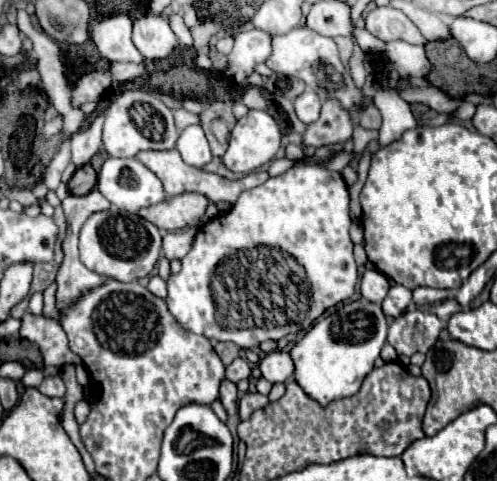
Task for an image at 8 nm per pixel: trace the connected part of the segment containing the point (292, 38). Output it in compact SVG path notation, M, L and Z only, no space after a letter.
M298 27L298 29L292 29L290 33L276 35L274 41L272 41L272 47L274 47L274 51L268 57L266 65L274 73L280 71L284 75L292 75L292 77L302 79L310 89L314 89L320 95L320 99L336 97L348 111L352 109L352 105L356 105L358 111L362 109L360 107L362 91L354 87L354 81L352 81L350 73L346 71L346 67L342 65L342 61L338 57L336 43L330 37L324 37L324 35L318 35L316 31Z

